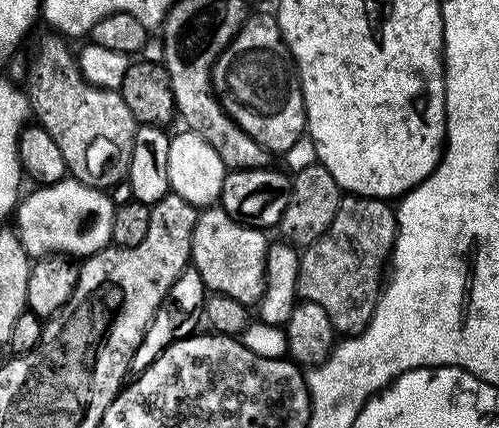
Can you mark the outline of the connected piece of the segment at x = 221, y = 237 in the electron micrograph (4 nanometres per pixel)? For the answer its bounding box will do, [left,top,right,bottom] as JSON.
[191,205,268,305]

